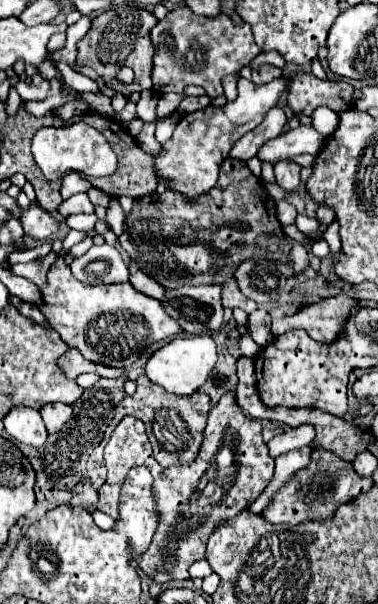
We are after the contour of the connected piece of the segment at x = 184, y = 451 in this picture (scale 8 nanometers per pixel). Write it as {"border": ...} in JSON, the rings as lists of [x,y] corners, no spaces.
{"border":[[[142,374],[136,378],[136,392],[132,396],[126,396],[118,404],[112,426],[116,426],[124,418],[124,414],[130,414],[144,422],[146,434],[150,438],[158,464],[166,468],[174,464],[190,464],[200,450],[210,408],[212,406],[210,406],[208,394],[194,392],[190,396],[174,396],[166,392],[164,388],[158,388],[158,384],[152,384],[150,380],[146,380],[146,376]]]}

